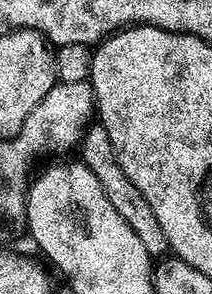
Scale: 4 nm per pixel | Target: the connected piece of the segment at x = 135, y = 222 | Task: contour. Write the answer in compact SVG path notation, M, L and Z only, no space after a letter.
M99 123L89 124L84 131L84 136L80 139L78 152L80 152L78 153L79 160L83 161L86 167L90 167L98 183L102 183L102 191L106 191L106 199L110 199L110 203L118 210L118 215L126 219L130 231L134 231L134 235L142 239L142 247L146 247L146 251L152 258L163 258L169 252L166 234L162 232L158 218L155 217L154 210L150 208L150 203L146 203L142 191L138 191L138 187L130 183L126 171L122 171L116 158L114 143L110 143L110 135L106 135L106 127L102 127Z

